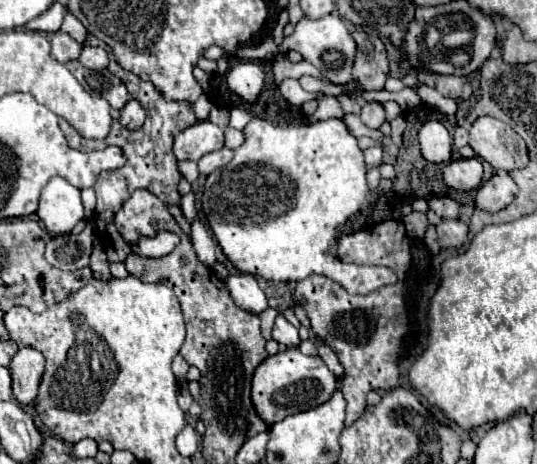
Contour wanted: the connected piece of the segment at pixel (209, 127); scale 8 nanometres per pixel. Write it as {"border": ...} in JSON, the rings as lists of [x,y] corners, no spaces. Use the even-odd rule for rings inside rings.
{"border":[[[200,121],[182,131],[174,139],[174,155],[178,161],[186,159],[198,161],[202,155],[222,147],[224,147],[224,129],[210,121]]]}

